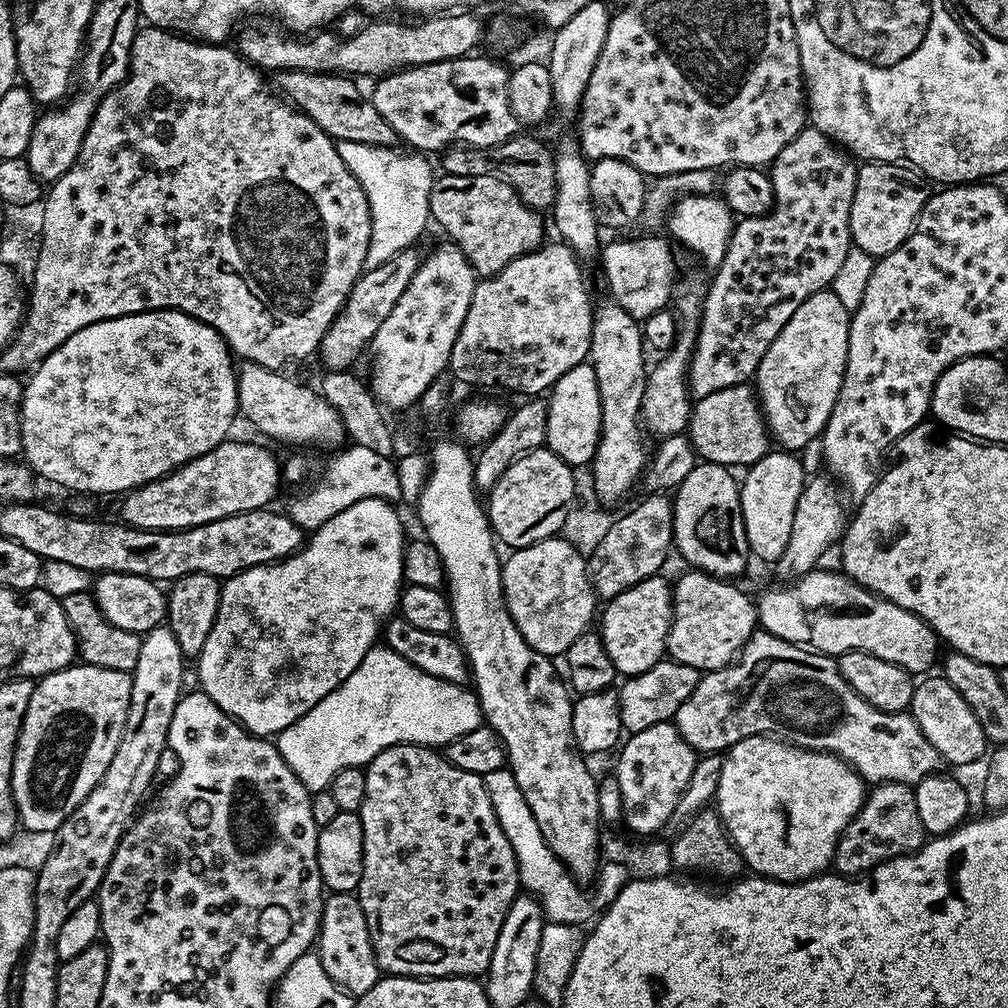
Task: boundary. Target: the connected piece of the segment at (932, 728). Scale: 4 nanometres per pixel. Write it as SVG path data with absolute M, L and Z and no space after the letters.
M928 674L921 680L924 681L916 684L912 695L910 714L914 722L918 722L922 734L926 734L930 746L934 746L934 750L940 755L941 761L972 764L980 755L983 757L989 742L978 718L974 718L974 710L966 706L966 698L962 698L962 694L958 694L958 690L954 690L954 686L950 686L950 682L943 675Z

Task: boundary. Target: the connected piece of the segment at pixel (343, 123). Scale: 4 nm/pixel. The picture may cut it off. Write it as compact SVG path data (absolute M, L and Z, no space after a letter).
M280 70L270 80L271 87L293 108L306 113L325 134L339 142L362 142L370 146L389 147L393 143L392 127L374 110L374 102L367 95L360 93L355 79L344 74L331 72L297 72Z

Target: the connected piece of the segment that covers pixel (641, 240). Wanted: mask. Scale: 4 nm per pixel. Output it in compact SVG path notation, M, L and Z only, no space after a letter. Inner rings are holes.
M648 235L652 236L640 236L637 240L616 240L613 244L605 243L602 248L604 280L612 291L611 299L620 304L622 310L629 312L637 322L645 321L656 311L667 309L678 288L673 245L663 235Z

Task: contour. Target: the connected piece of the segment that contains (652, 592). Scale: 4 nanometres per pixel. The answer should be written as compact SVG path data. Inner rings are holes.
M657 574L646 578L603 605L598 631L606 646L606 654L610 654L610 662L614 662L617 673L621 677L627 678L642 674L650 670L650 666L654 666L659 660L665 659L668 631L672 625L672 584L664 581L662 577L663 575Z

